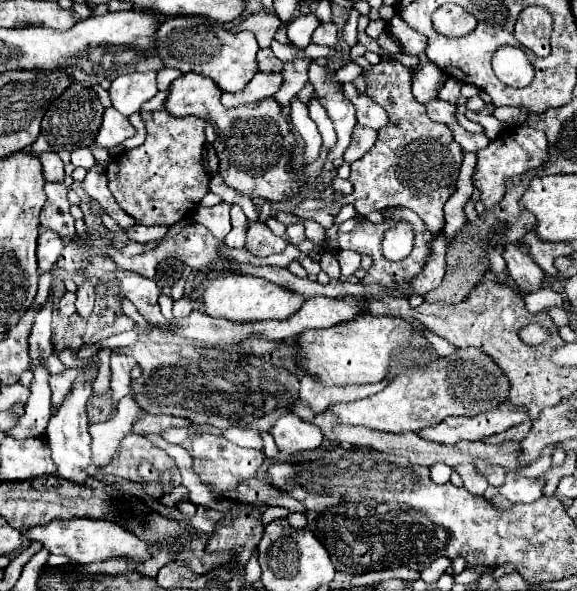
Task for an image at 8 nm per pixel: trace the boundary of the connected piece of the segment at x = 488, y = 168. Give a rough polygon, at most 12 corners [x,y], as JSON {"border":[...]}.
{"border":[[514,128],[478,156],[476,182],[486,208],[504,196],[504,180],[542,166],[542,130]]}

